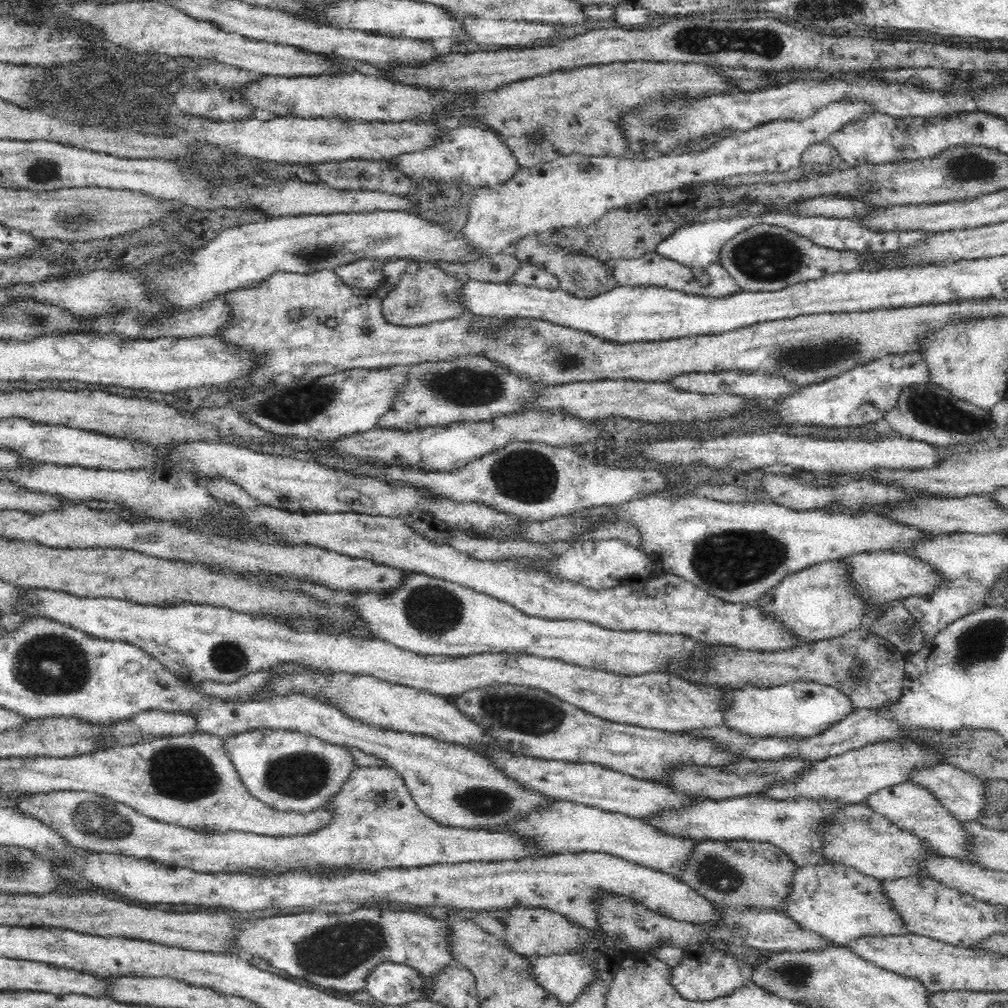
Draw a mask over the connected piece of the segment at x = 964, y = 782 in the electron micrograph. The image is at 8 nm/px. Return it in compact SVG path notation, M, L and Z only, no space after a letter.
M938 761L938 764L926 764L926 766L914 766L912 772L904 782L914 783L928 789L936 801L940 801L942 807L952 813L959 821L974 822L980 818L980 812L984 808L984 784L988 779L980 779L965 770L956 768L946 762Z

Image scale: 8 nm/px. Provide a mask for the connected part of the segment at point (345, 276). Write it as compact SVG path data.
M362 259L335 268L336 274L354 288L382 290L385 286L382 262Z

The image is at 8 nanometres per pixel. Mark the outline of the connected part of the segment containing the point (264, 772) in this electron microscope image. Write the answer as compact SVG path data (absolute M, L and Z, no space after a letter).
M254 728L225 737L225 747L248 792L280 812L320 811L328 806L354 770L355 760L347 747L312 736L310 732Z

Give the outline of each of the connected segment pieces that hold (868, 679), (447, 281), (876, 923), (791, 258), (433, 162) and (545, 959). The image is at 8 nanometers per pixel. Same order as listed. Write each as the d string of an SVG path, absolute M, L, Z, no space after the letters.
M862 626L860 629L852 630L847 632L844 636L839 636L836 638L829 638L824 640L819 640L813 643L803 643L802 645L798 645L797 647L790 648L788 650L783 651L770 651L770 652L762 652L761 650L746 650L744 648L738 648L736 646L730 646L726 644L716 644L716 645L704 645L706 650L700 654L700 658L698 660L684 660L684 662L679 662L679 660L673 660L670 658L668 660L668 664L666 664L666 668L662 671L664 673L668 673L670 676L680 677L688 682L696 683L700 685L716 685L717 687L723 688L744 688L745 685L759 686L760 688L766 688L770 686L776 686L780 684L786 684L788 682L792 682L794 680L814 680L819 682L820 684L830 684L842 690L850 697L852 703L854 703L854 707L856 709L866 709L866 710L890 710L894 704L898 704L899 700L903 695L903 682L906 671L907 658L911 655L909 653L902 652L896 645L893 645L890 641L886 640L886 638L882 638L881 636L874 635L868 631L868 629Z
M412 260L406 266L404 274L400 276L396 286L383 291L383 315L390 324L407 327L430 324L436 320L458 318L458 316L466 314L466 310L469 312L469 308L461 296L466 282L466 280L448 274L436 263Z
M840 863L797 866L792 876L792 888L780 911L804 931L814 932L824 941L836 945L848 946L851 941L864 936L907 934L904 922L884 895L880 881Z
M763 221L728 239L719 254L718 262L742 290L762 292L780 290L806 280L816 280L824 274L861 271L864 268L864 258L866 253L821 248L808 238L780 225L770 225Z
M459 126L437 140L435 147L422 152L404 153L389 159L391 166L399 168L414 180L433 180L434 183L461 181L472 187L493 187L511 179L519 169L517 158L512 154L500 135L493 129Z
M572 953L550 954L550 956L528 956L526 957L531 963L532 975L536 983L545 991L554 995L563 1006L572 1004L580 992L584 992L584 988L592 983L597 976L597 970L593 968L592 959L582 955L572 955Z

